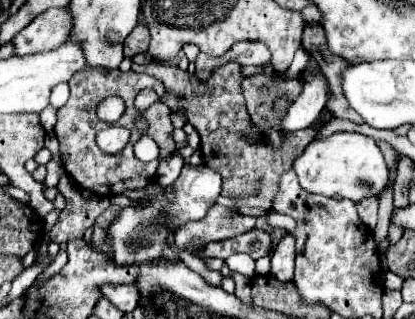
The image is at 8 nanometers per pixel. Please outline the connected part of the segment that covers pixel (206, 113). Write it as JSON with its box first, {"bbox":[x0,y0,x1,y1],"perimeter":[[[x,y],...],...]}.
{"bbox":[132,61,318,217],"perimeter":[[[154,61],[148,65],[134,65],[132,69],[160,79],[166,87],[166,105],[172,111],[186,111],[190,123],[196,125],[196,131],[200,133],[200,151],[204,165],[222,175],[222,195],[238,199],[236,211],[242,215],[262,217],[270,209],[270,201],[278,191],[280,175],[292,167],[292,161],[316,137],[318,129],[308,127],[306,131],[284,133],[280,151],[274,151],[270,139],[258,137],[258,143],[250,143],[252,121],[240,89],[244,77],[240,75],[238,63],[226,63],[222,67],[216,67],[210,75],[210,81],[198,81],[196,75],[190,75],[188,71],[160,65]]]}

